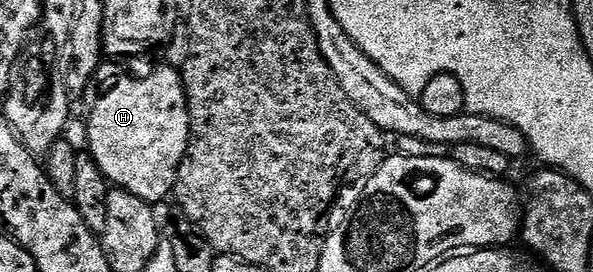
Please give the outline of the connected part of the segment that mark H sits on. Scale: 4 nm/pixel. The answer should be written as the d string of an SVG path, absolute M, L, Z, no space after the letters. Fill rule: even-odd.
M159 67L152 75L147 75L144 79L123 79L120 83L115 83L99 100L95 103L95 108L91 111L91 116L87 119L87 143L89 153L97 161L97 165L101 169L101 173L106 177L108 184L112 188L128 191L133 193L133 197L141 197L141 201L149 204L155 204L166 200L168 196L174 192L175 178L179 172L181 161L187 152L187 146L191 140L191 118L189 117L189 109L187 108L187 94L183 88L183 76L178 70L175 71L171 67Z

